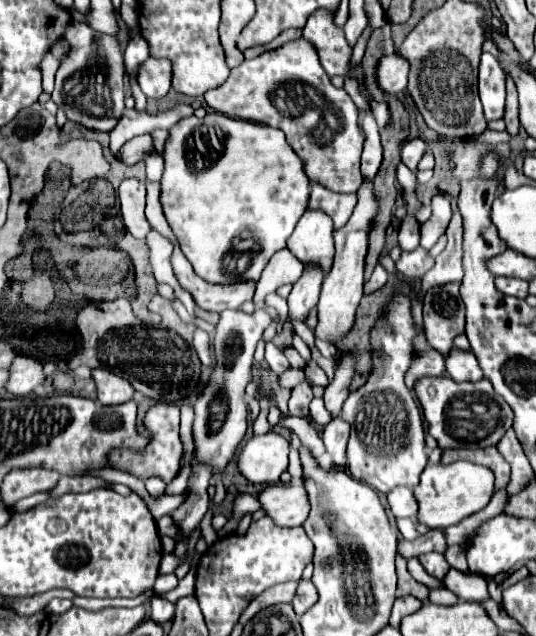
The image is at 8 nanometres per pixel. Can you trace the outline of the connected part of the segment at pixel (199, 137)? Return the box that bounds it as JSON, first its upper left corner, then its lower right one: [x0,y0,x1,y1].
[160,112,308,284]

